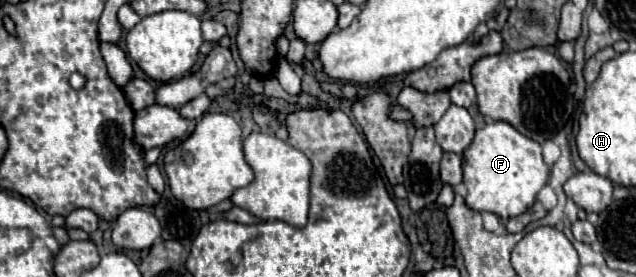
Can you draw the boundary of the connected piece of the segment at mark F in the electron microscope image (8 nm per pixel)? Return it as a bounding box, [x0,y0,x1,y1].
[463,122,549,220]

